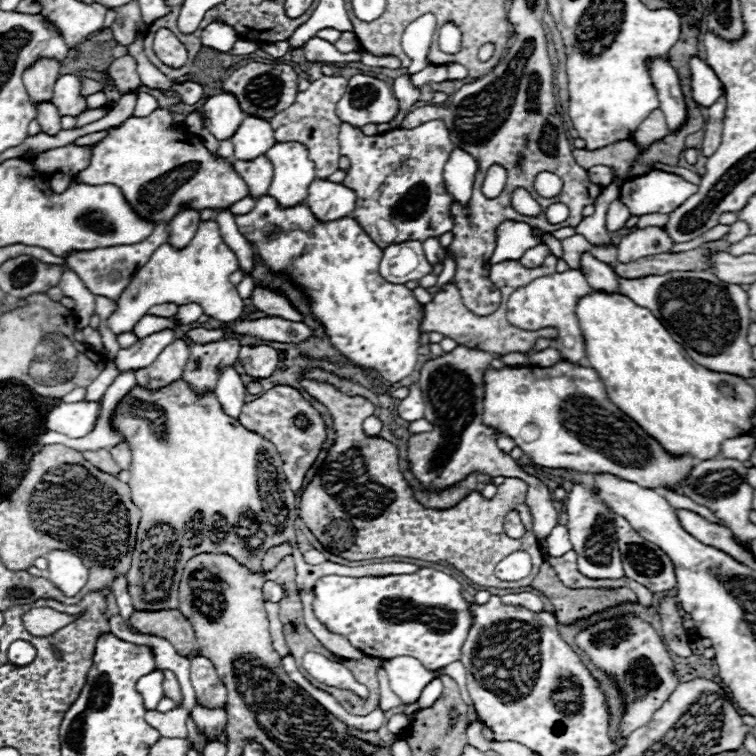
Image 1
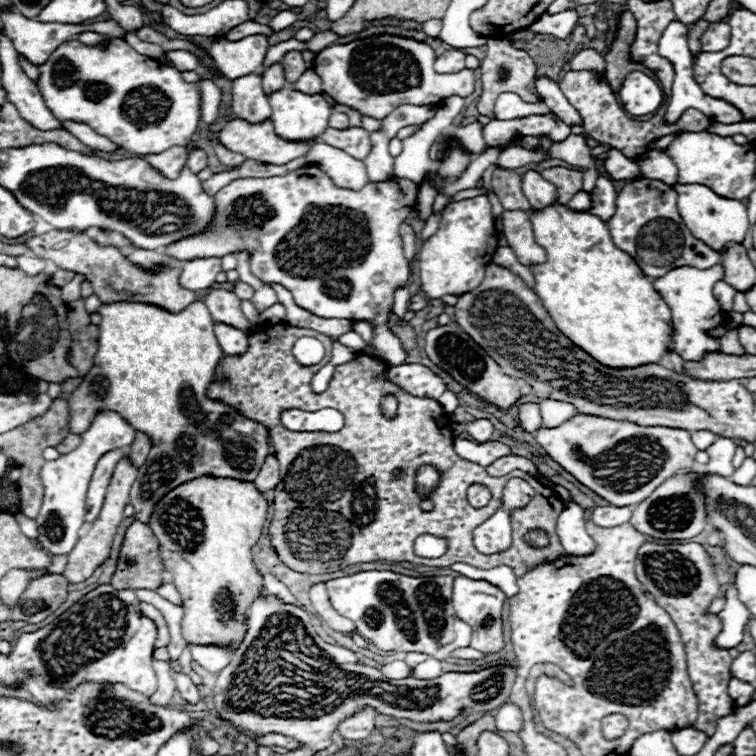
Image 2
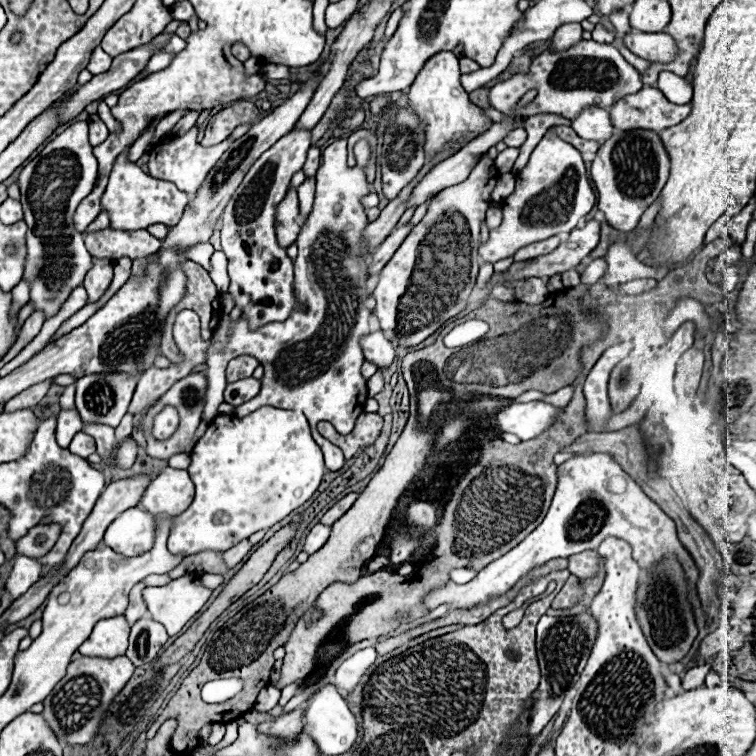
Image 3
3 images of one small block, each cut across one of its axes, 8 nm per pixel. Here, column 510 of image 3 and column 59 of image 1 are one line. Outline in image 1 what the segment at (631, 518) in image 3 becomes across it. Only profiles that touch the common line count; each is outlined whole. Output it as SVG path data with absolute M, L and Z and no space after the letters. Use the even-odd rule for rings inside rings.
M56 550L56 552L48 552L46 558L48 558L48 578L66 596L74 596L84 588L88 580L88 568L76 554Z

